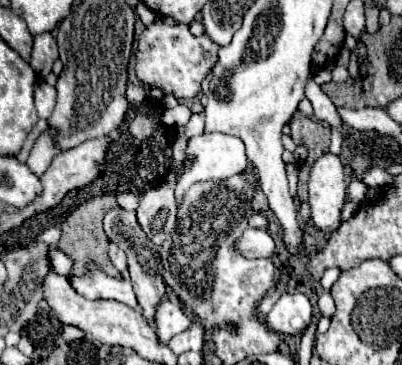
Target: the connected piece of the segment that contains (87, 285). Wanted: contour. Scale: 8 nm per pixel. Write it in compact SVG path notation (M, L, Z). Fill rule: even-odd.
M92 266L88 274L84 274L80 278L72 278L70 284L78 294L82 294L88 300L106 298L106 300L122 302L130 308L138 308L138 300L132 290L132 284L128 280L110 278L102 270L98 270L96 266Z

